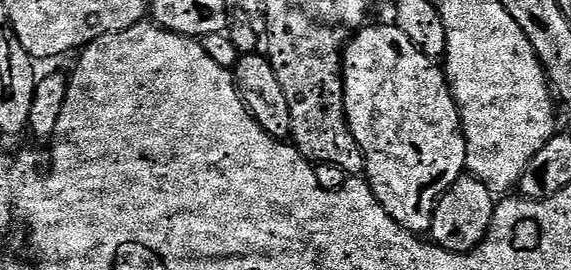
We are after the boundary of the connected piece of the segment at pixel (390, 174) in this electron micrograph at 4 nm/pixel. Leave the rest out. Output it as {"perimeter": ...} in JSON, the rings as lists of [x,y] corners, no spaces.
{"perimeter":[[[364,25],[354,32],[342,44],[341,47],[341,78],[343,80],[343,119],[347,122],[351,136],[355,144],[359,146],[359,151],[363,154],[363,170],[362,178],[367,184],[367,188],[371,191],[371,196],[381,205],[381,209],[393,220],[399,227],[405,228],[406,231],[412,233],[423,233],[431,226],[431,213],[437,206],[437,200],[447,186],[453,180],[460,178],[463,166],[463,133],[459,129],[459,115],[455,112],[455,103],[451,99],[451,90],[447,88],[446,78],[438,66],[435,67],[428,56],[415,48],[409,41],[409,37],[405,37],[405,33],[401,33],[394,25],[387,27],[370,27]]]}

